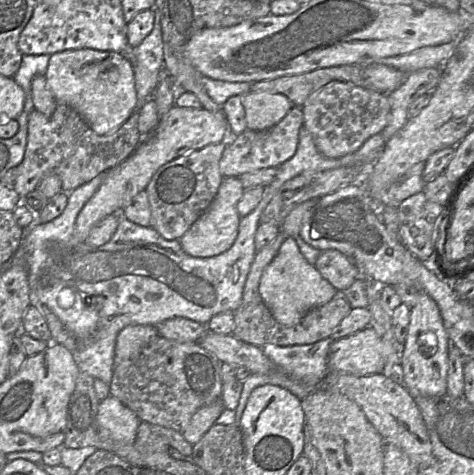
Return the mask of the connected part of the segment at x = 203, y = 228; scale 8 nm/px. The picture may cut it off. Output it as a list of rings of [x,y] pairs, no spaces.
[[[224,177],[214,199],[207,209],[179,239],[182,249],[194,257],[212,257],[227,249],[234,243],[240,223],[237,211],[238,202],[242,199],[245,187],[238,177]]]

